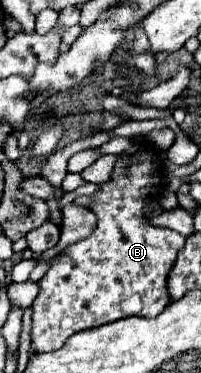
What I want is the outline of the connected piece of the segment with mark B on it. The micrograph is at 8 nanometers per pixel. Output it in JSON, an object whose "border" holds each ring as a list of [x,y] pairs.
{"border":[[[141,141],[139,149],[133,153],[139,155],[139,161],[133,161],[129,167],[125,167],[123,161],[115,165],[111,181],[103,183],[101,189],[93,195],[91,211],[97,215],[97,229],[83,241],[69,245],[57,261],[49,267],[45,277],[41,279],[41,289],[37,299],[33,301],[33,325],[31,325],[31,347],[33,351],[57,351],[65,345],[67,337],[71,333],[99,327],[123,317],[143,317],[153,319],[157,317],[169,303],[167,303],[167,271],[171,269],[171,263],[175,263],[175,255],[183,249],[185,237],[173,229],[165,227],[151,227],[145,223],[143,207],[149,199],[153,199],[153,193],[161,193],[165,187],[165,179],[151,177],[153,171],[163,171],[163,165],[157,161],[159,151],[147,143]]]}

